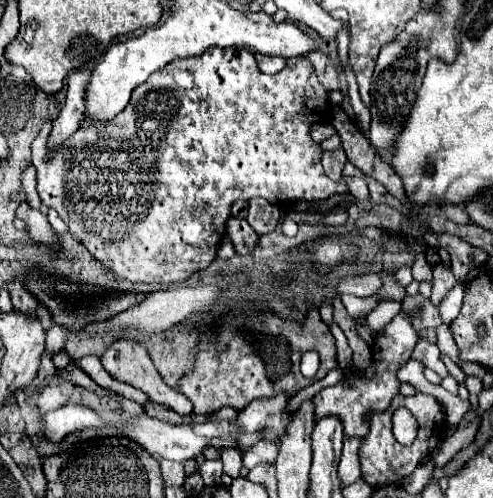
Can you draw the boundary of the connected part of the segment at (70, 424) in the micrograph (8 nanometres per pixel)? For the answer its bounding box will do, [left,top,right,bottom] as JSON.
[44,402,102,442]

